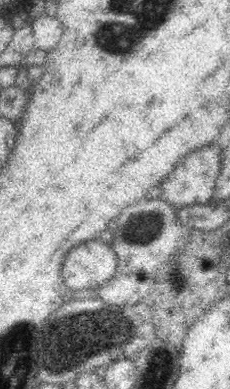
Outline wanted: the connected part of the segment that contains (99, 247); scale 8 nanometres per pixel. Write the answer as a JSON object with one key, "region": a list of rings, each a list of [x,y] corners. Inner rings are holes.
{"region":[[[91,240],[75,250],[71,250],[65,256],[61,276],[65,284],[73,290],[70,292],[83,292],[89,294],[109,282],[117,270],[117,254],[113,250],[111,242]],[[85,288],[89,288],[85,292]]]}

